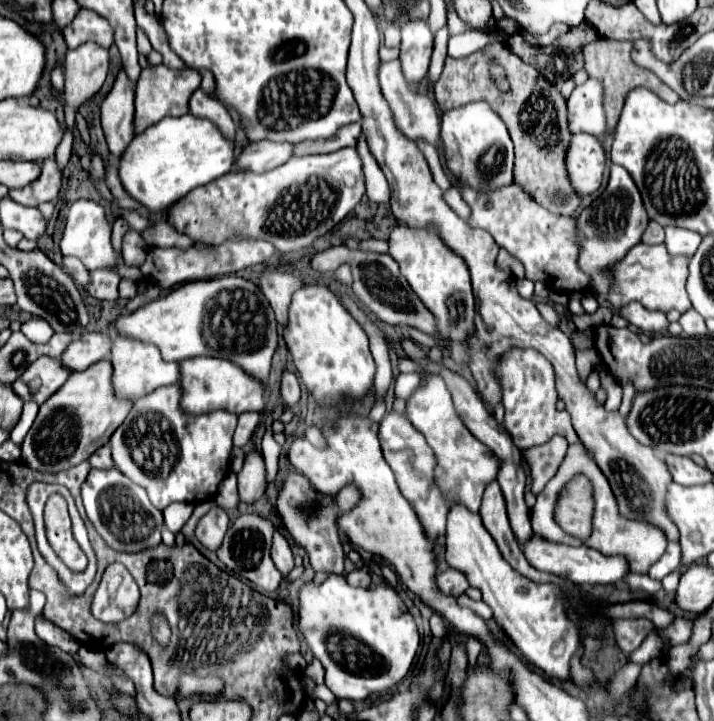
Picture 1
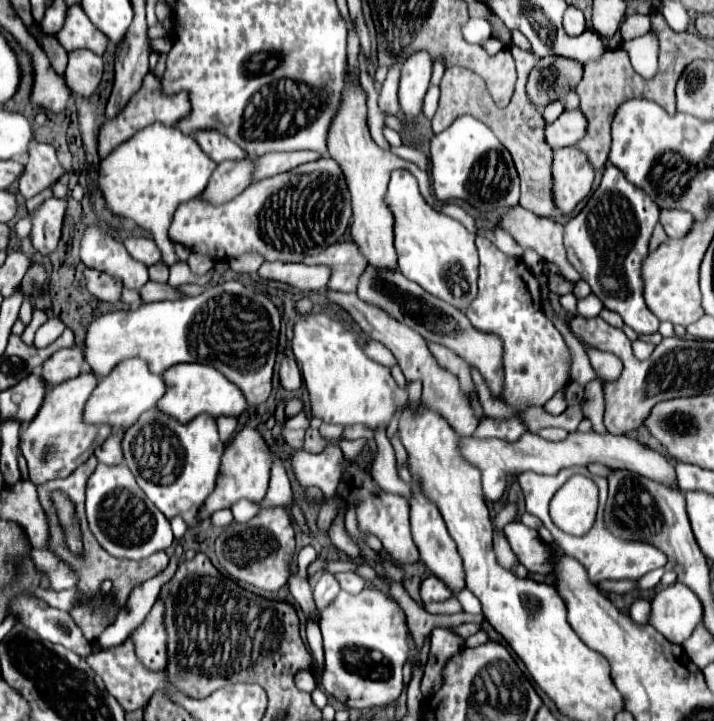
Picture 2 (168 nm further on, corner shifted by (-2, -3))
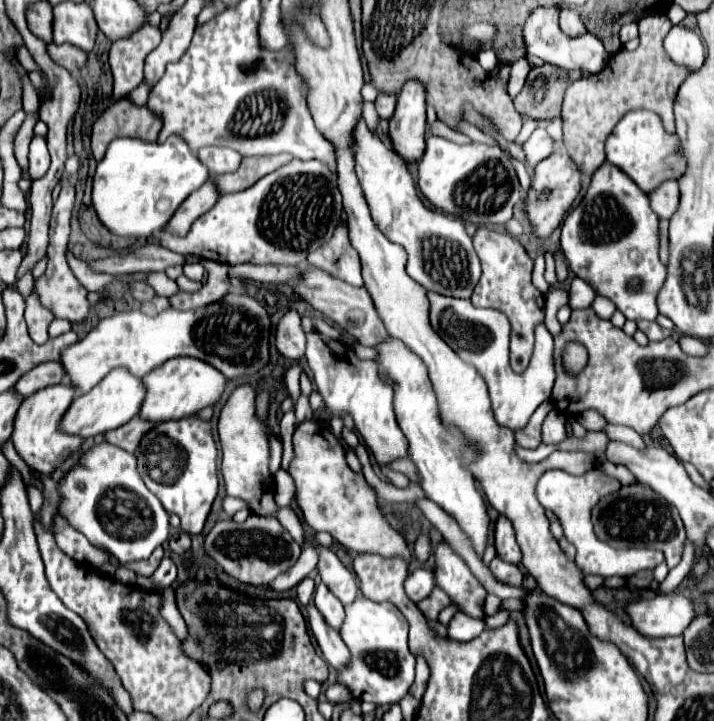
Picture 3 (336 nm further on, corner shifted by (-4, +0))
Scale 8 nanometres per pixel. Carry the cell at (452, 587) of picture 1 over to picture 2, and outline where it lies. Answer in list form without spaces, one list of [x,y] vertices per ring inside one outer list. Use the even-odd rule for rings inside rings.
[[[428,576],[422,586],[420,586],[420,596],[422,602],[444,602],[446,598],[450,598],[454,592],[450,590],[450,586],[446,586],[440,578],[436,576]]]

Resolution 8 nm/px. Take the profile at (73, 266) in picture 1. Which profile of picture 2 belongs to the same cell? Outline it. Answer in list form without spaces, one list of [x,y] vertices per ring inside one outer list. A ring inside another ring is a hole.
[[[90,268],[84,270],[84,278],[86,278],[86,288],[92,296],[96,296],[98,300],[104,300],[104,302],[118,302],[122,284],[116,278],[102,274],[98,270],[90,270]]]

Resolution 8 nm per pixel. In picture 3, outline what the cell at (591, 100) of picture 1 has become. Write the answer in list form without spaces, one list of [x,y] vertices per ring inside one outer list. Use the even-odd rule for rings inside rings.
[[[536,129],[530,139],[524,143],[524,153],[526,153],[526,163],[536,165],[542,159],[546,159],[554,149],[554,141],[546,135],[544,129]]]

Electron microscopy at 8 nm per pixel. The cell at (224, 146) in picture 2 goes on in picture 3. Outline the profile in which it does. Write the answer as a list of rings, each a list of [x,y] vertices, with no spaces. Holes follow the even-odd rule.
[[[204,147],[198,151],[198,159],[208,167],[210,175],[234,173],[242,161],[242,157],[228,147]]]

